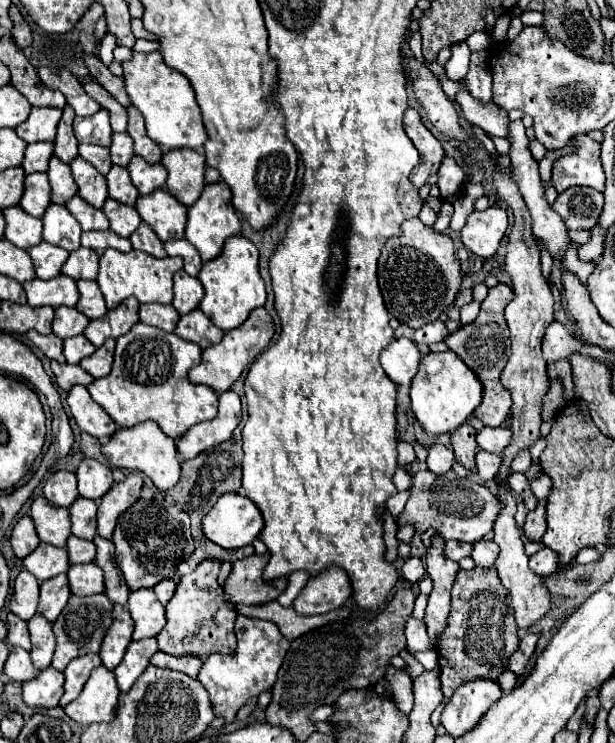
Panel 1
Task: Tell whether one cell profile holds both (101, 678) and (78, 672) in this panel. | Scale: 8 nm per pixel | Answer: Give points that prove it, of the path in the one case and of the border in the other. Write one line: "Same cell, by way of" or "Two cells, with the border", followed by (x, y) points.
Two cells, with the border (64, 708), (74, 699), (78, 698), (86, 681), (89, 679), (90, 673), (96, 667), (100, 667), (103, 664)

